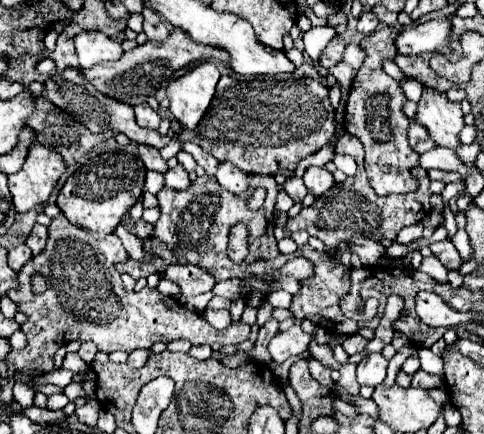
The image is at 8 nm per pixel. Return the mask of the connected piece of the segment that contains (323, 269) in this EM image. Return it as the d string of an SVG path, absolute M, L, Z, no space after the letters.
M308 244L300 246L296 256L302 256L306 260L310 260L314 264L314 274L308 280L300 282L300 292L292 298L290 304L290 312L294 318L298 320L312 320L318 326L324 326L326 320L326 330L330 330L334 336L346 336L346 334L356 334L356 322L344 318L344 314L338 308L338 300L340 300L340 290L338 290L338 276L330 276L330 274L338 274L338 266L330 266L330 256L318 250L312 250Z

